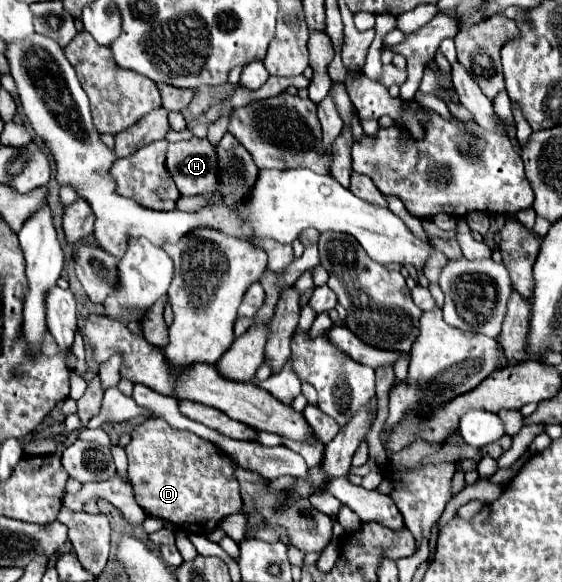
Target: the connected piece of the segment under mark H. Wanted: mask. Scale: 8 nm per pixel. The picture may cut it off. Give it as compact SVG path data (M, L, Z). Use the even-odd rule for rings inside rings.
M206 137L170 143L166 165L182 195L214 193L218 189L218 153Z

